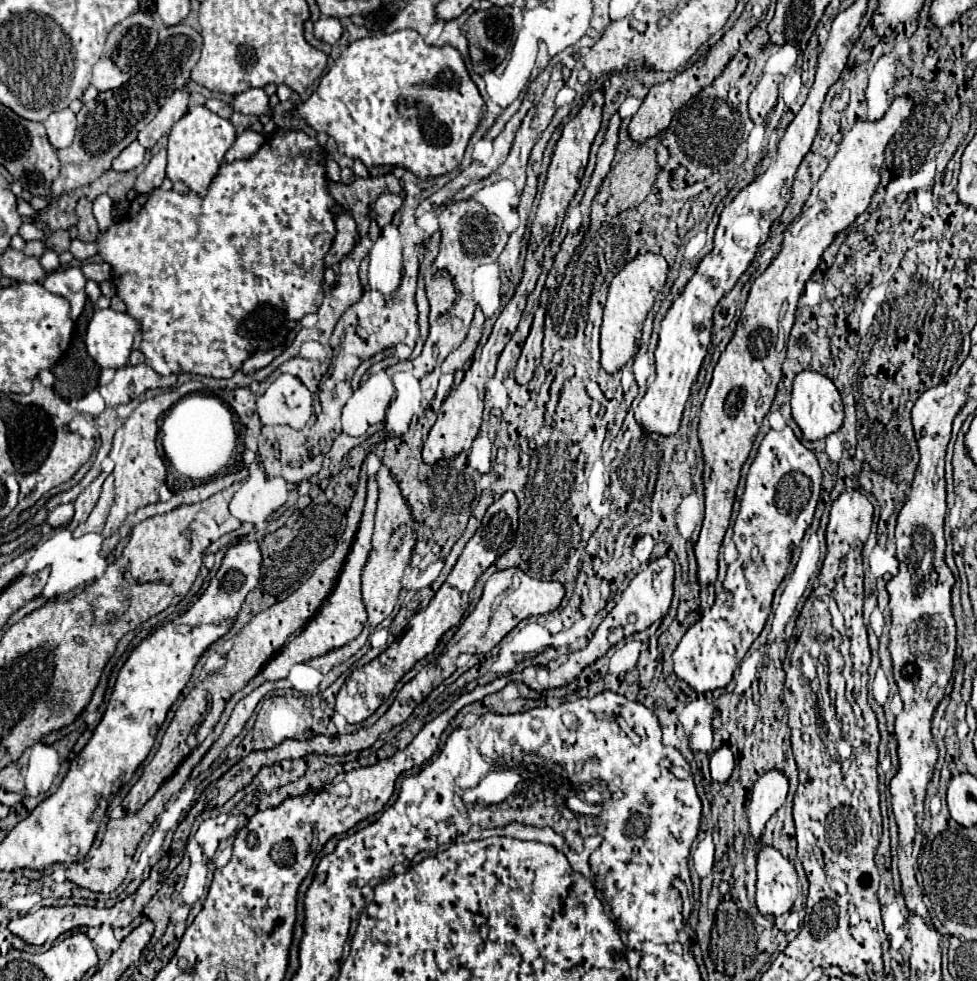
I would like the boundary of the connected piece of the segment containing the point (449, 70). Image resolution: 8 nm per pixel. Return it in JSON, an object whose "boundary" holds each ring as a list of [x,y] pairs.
{"boundary":[[[399,30],[399,32],[393,32],[393,34],[379,34],[379,36],[367,36],[367,38],[361,38],[361,40],[355,40],[351,42],[343,52],[341,56],[335,60],[335,64],[331,66],[329,72],[325,72],[325,76],[321,78],[317,90],[307,98],[303,100],[301,104],[293,106],[291,110],[285,110],[285,116],[289,118],[299,118],[303,122],[307,122],[313,130],[317,132],[325,132],[329,136],[335,138],[337,146],[339,146],[339,152],[345,154],[345,156],[351,156],[351,158],[359,158],[365,166],[383,166],[383,164],[391,164],[391,166],[403,166],[407,170],[411,170],[415,176],[419,178],[429,178],[429,176],[441,176],[441,174],[447,174],[451,170],[455,170],[461,160],[463,160],[463,154],[465,154],[465,148],[469,144],[469,138],[475,134],[481,118],[485,116],[485,102],[475,86],[475,82],[471,80],[467,68],[465,68],[465,62],[463,62],[463,56],[457,48],[453,46],[429,46],[423,42],[423,38],[419,36],[419,32],[411,32],[411,30]]]}

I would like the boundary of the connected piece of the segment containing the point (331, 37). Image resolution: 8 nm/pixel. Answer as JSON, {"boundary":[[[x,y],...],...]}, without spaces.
{"boundary":[[[321,16],[315,22],[315,38],[325,42],[325,44],[335,44],[341,36],[343,36],[343,26],[339,24],[337,18],[329,18],[329,16]]]}

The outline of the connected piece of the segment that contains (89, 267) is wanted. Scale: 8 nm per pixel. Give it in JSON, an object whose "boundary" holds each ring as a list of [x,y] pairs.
{"boundary":[[[85,264],[81,270],[87,280],[95,280],[95,282],[111,280],[111,266],[109,264]]]}

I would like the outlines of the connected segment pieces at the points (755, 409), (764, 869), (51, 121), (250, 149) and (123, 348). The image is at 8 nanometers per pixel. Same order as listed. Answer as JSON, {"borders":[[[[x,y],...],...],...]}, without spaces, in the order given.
{"borders":[[[[895,98],[881,120],[857,122],[845,134],[835,158],[829,162],[827,170],[813,186],[811,196],[803,204],[801,214],[787,226],[779,256],[753,282],[735,334],[715,364],[713,380],[703,400],[697,432],[703,450],[705,518],[693,552],[697,558],[697,582],[701,586],[707,586],[717,579],[719,546],[729,526],[739,472],[751,452],[761,420],[769,412],[775,398],[787,338],[795,322],[797,300],[805,288],[805,282],[817,270],[821,254],[829,248],[833,238],[867,210],[881,180],[885,148],[901,122],[909,116],[911,108],[913,102],[909,98]]],[[[763,848],[757,854],[757,894],[755,902],[761,914],[781,916],[791,910],[799,894],[795,866],[775,848]]],[[[65,108],[61,112],[53,112],[43,124],[47,128],[49,142],[55,148],[67,148],[73,142],[77,122],[75,122],[75,114],[69,108]]],[[[247,130],[247,132],[241,132],[235,140],[235,144],[229,148],[225,160],[227,162],[235,162],[235,160],[247,160],[251,156],[257,154],[257,150],[263,146],[265,142],[265,136],[253,132],[253,130]]],[[[113,308],[97,310],[87,328],[87,352],[101,368],[123,368],[129,362],[137,320]]]]}

